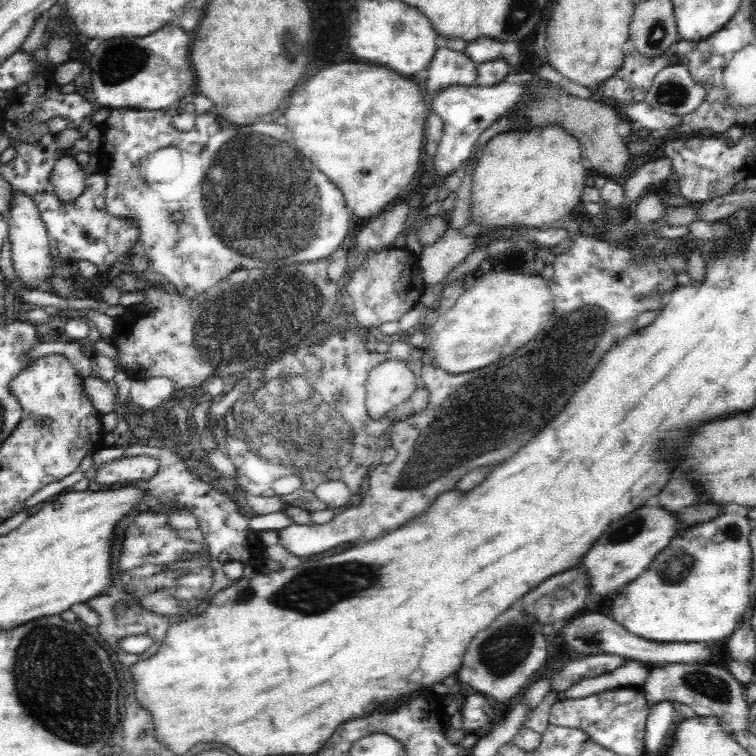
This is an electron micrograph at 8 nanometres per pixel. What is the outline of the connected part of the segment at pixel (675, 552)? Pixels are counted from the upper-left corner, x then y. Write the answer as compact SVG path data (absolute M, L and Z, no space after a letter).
M722 511L720 516L708 522L686 528L678 526L676 536L654 557L648 568L612 596L610 616L635 635L656 643L710 643L727 639L752 609L754 557L750 546L753 532L750 523L749 516Z

